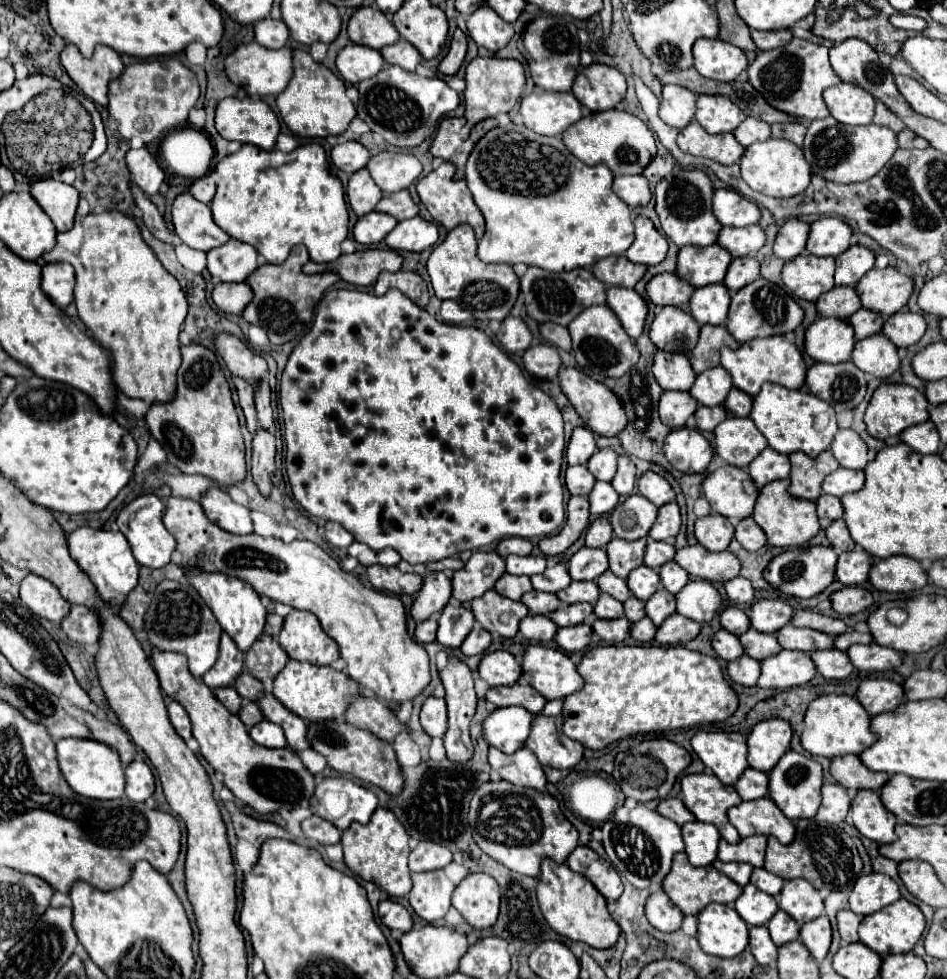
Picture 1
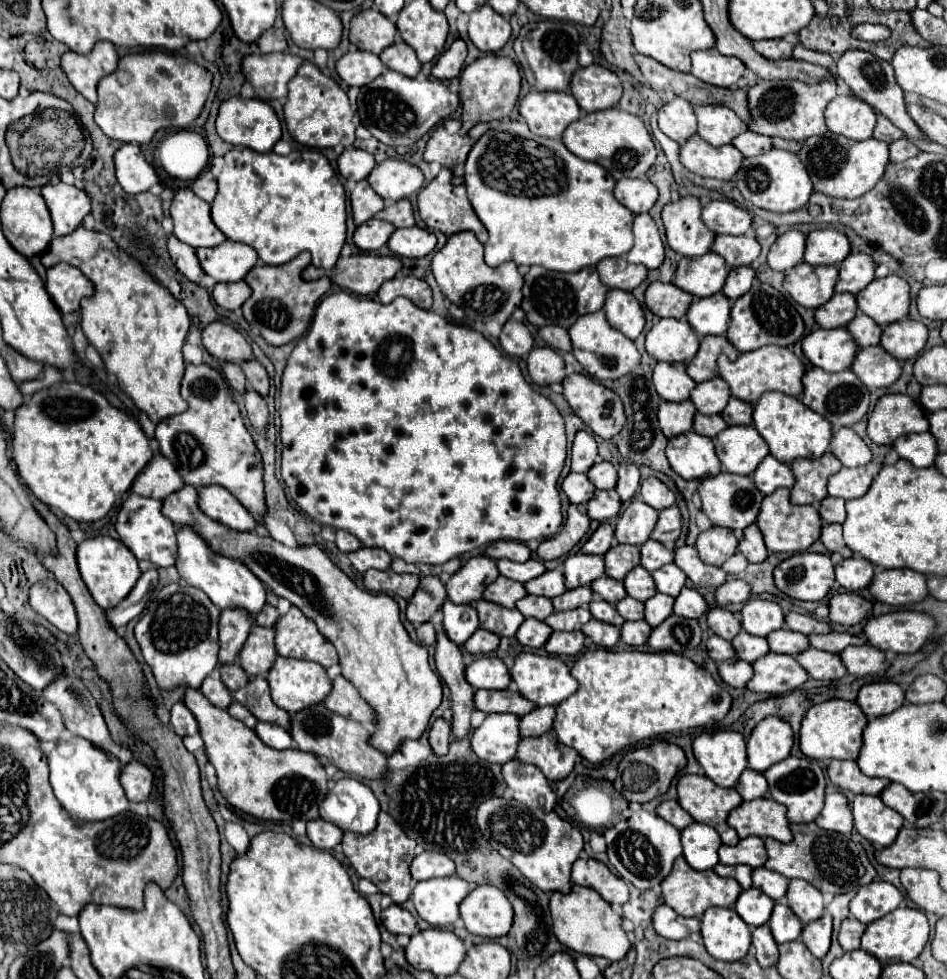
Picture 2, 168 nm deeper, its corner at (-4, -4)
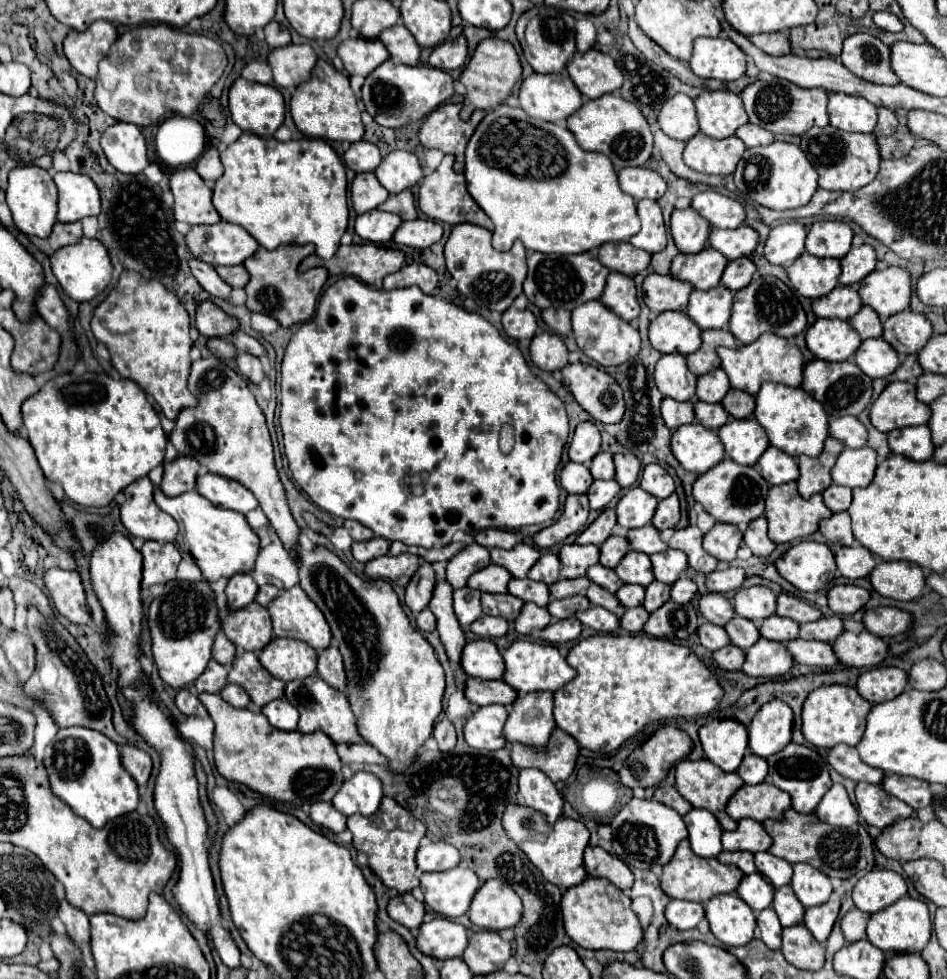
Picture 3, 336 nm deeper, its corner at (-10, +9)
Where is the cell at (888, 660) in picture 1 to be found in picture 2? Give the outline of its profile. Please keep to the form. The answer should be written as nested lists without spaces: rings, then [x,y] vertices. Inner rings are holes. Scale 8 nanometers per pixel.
[[[872,645],[846,647],[846,651],[840,653],[840,659],[844,661],[848,673],[854,675],[854,677],[876,675],[876,673],[882,673],[882,671],[888,671],[888,667],[890,667],[886,653],[872,647]]]

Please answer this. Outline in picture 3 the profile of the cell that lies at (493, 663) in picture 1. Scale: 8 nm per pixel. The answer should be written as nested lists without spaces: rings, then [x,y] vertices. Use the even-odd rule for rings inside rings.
[[[476,640],[466,644],[460,656],[460,666],[468,676],[482,680],[496,680],[504,670],[500,652],[490,640]]]

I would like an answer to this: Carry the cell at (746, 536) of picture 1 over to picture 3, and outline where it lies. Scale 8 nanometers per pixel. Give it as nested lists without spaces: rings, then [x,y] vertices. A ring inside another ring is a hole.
[[[760,516],[756,520],[752,520],[744,532],[744,544],[756,554],[756,556],[770,556],[772,550],[776,548],[776,544],[772,544],[772,540],[766,534],[766,518]]]

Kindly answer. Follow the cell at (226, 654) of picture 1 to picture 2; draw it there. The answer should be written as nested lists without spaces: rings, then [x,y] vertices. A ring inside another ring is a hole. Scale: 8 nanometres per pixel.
[[[222,611],[218,667],[232,665],[234,661],[238,661],[240,649],[248,639],[250,627],[252,627],[252,619],[246,619],[246,615],[238,615],[238,611]]]

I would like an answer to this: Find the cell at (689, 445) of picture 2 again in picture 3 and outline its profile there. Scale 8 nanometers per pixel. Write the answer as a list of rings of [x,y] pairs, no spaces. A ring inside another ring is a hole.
[[[698,422],[680,426],[672,434],[674,458],[694,474],[704,474],[724,458],[724,448],[714,430],[704,430]]]

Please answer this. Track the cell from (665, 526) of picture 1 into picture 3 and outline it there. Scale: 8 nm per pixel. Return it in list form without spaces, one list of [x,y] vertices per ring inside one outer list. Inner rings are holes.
[[[670,494],[666,500],[658,502],[658,508],[652,518],[652,526],[656,530],[666,530],[666,528],[674,528],[678,520],[680,520],[680,502],[676,494]]]

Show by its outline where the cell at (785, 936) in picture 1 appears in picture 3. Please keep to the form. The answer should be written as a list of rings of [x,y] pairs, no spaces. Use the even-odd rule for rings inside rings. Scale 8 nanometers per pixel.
[[[780,886],[774,894],[774,910],[782,922],[784,928],[800,924],[804,918],[804,906],[800,906],[800,900],[796,894],[792,894],[792,886]]]

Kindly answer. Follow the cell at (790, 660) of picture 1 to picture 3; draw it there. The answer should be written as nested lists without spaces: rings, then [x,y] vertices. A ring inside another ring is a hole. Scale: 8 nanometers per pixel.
[[[760,638],[744,654],[746,660],[742,664],[742,672],[746,672],[748,676],[762,676],[762,678],[784,676],[794,664],[788,650],[784,650],[780,642],[772,642],[766,638]]]

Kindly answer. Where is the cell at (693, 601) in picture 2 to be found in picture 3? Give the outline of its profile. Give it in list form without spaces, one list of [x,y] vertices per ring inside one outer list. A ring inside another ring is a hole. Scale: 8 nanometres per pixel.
[[[682,576],[682,578],[678,578],[678,580],[672,584],[670,600],[672,600],[672,602],[678,602],[678,604],[688,604],[688,602],[694,598],[696,592],[698,592],[696,584],[694,584],[690,578]]]

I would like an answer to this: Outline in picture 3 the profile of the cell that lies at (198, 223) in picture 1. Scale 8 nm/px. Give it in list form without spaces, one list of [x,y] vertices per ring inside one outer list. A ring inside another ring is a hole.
[[[178,168],[170,174],[174,194],[174,218],[190,226],[216,224],[220,216],[212,206],[212,188],[196,174],[194,168]]]

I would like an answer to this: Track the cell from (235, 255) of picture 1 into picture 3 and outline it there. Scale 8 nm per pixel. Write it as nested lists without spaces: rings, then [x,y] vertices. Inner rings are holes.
[[[226,220],[212,226],[192,226],[184,240],[194,258],[212,266],[242,264],[258,248],[258,242],[244,228]]]

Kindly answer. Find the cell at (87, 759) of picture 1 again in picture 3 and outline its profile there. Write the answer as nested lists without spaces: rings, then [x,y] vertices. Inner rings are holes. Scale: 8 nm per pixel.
[[[80,726],[58,730],[46,746],[42,760],[52,792],[66,802],[74,814],[86,818],[94,828],[102,828],[108,820],[134,812],[138,808],[138,786],[120,762],[118,746],[104,734]]]

